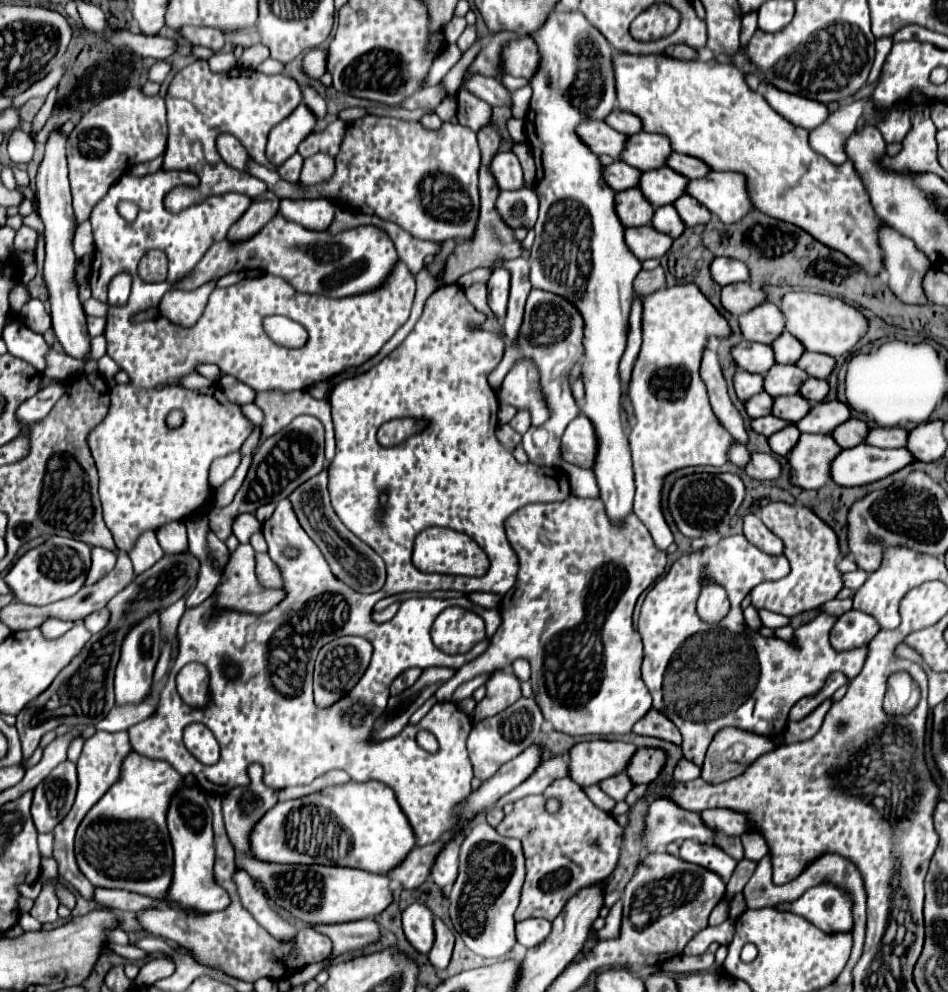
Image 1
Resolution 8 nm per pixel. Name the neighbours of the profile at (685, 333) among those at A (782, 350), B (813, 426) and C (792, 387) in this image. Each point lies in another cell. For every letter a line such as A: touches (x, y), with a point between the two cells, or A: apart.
A: apart
B: apart
C: apart

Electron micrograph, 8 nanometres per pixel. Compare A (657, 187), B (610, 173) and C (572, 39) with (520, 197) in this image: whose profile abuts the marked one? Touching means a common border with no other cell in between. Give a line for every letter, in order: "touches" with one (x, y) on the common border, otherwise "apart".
A: apart
B: apart
C: touches (538, 206)

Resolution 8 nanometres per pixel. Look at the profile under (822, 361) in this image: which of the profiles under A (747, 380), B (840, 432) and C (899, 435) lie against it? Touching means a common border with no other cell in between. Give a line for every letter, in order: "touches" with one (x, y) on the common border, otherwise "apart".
A: apart
B: apart
C: apart

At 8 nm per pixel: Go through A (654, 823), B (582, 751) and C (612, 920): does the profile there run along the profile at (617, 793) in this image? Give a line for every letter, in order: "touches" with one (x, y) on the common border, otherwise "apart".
A: apart
B: touches (611, 776)
C: apart

